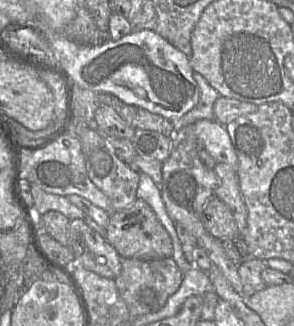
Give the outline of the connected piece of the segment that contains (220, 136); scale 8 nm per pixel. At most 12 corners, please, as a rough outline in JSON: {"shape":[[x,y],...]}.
{"shape":[[192,124],[198,144],[217,163],[236,170],[238,157],[224,125]]}

